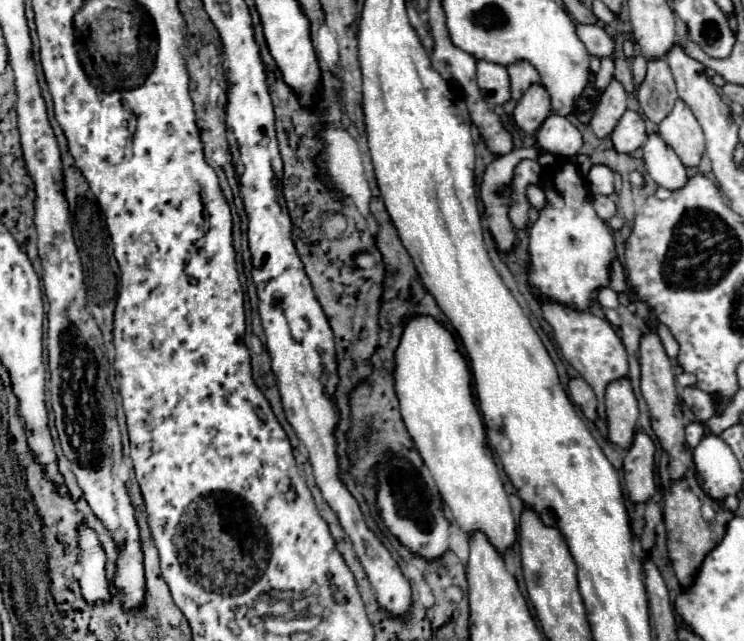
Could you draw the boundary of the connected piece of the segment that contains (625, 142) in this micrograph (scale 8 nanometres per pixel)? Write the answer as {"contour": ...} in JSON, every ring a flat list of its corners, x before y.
{"contour":[[626,110,622,114,622,118,618,120,610,136,614,150,624,152,624,154,630,154,636,148,640,148,644,144,644,138,646,138,644,120,638,112,632,112,632,110]]}

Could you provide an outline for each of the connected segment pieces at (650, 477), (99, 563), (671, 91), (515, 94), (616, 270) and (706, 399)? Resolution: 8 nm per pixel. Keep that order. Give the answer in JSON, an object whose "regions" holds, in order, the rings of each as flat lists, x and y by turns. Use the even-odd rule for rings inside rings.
{"regions":[[[636,432,634,444,628,448,628,454,624,456,624,480,630,502,644,504,656,492,654,450,656,448,652,440,646,434]],[[86,520,78,524,78,566,80,566,80,588,82,598,94,606,98,602,110,602,110,582,106,578,106,552,94,528,88,526]],[[660,56,648,58,646,78,636,88,636,94,638,94,642,112,652,122,658,124,670,114,678,94,676,94,676,84,666,58,660,58]],[[516,62,508,66,508,76,512,82,512,100,520,100,522,92,526,92,532,84,540,84,536,68,528,62]],[[614,260,610,264,610,288,616,292,626,292,630,296,628,286,626,286,626,278,624,278,624,268,622,268,620,260]],[[696,386,682,388,680,398,694,412,694,416,696,416,698,422,706,422,716,412,716,404,712,404,710,394,704,392,704,390,700,390,700,388,696,388]]]}

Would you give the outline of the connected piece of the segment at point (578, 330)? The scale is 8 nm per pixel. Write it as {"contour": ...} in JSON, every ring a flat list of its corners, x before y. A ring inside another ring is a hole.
{"contour":[[540,302,540,304,542,304,544,318,554,328,554,338,556,338,556,344,560,346,562,356,592,386,592,390,598,398,598,416,602,420,606,420,604,390,606,390,608,382,612,382,616,378,624,378,628,374,628,356,626,356,620,336,614,332,612,324,606,318,598,318,590,312,568,310,566,306,556,306,554,302]]}

